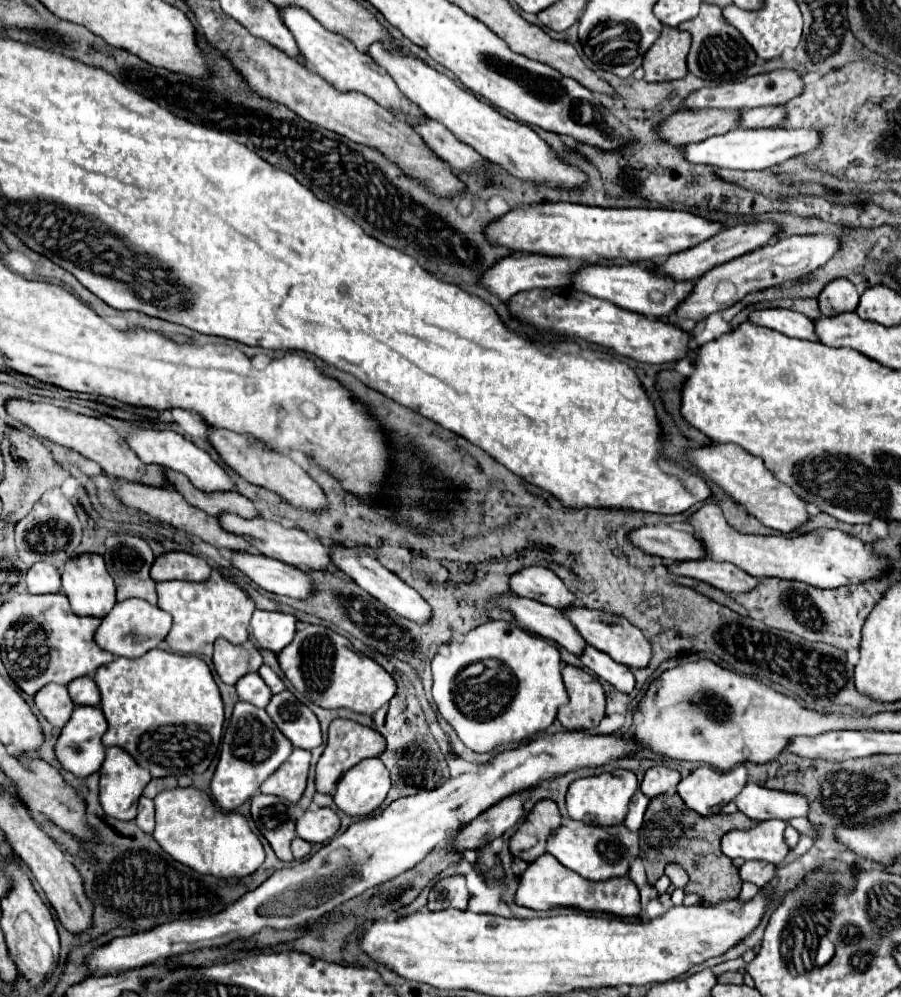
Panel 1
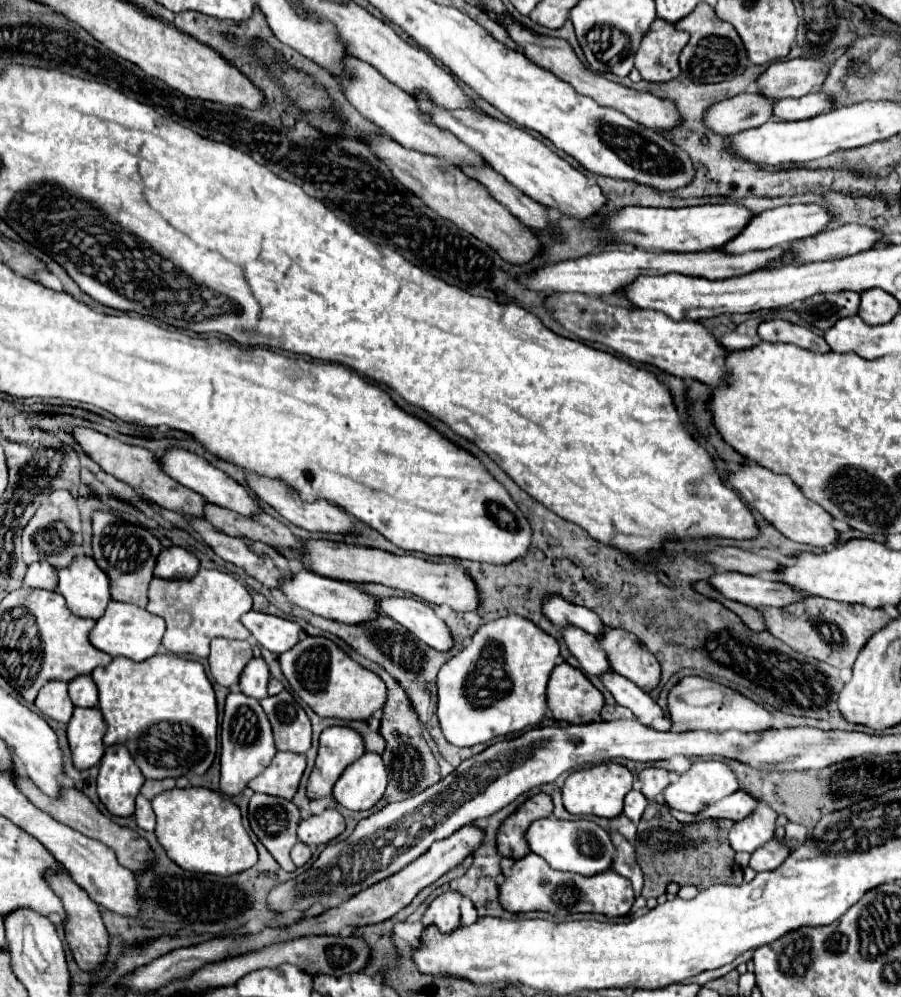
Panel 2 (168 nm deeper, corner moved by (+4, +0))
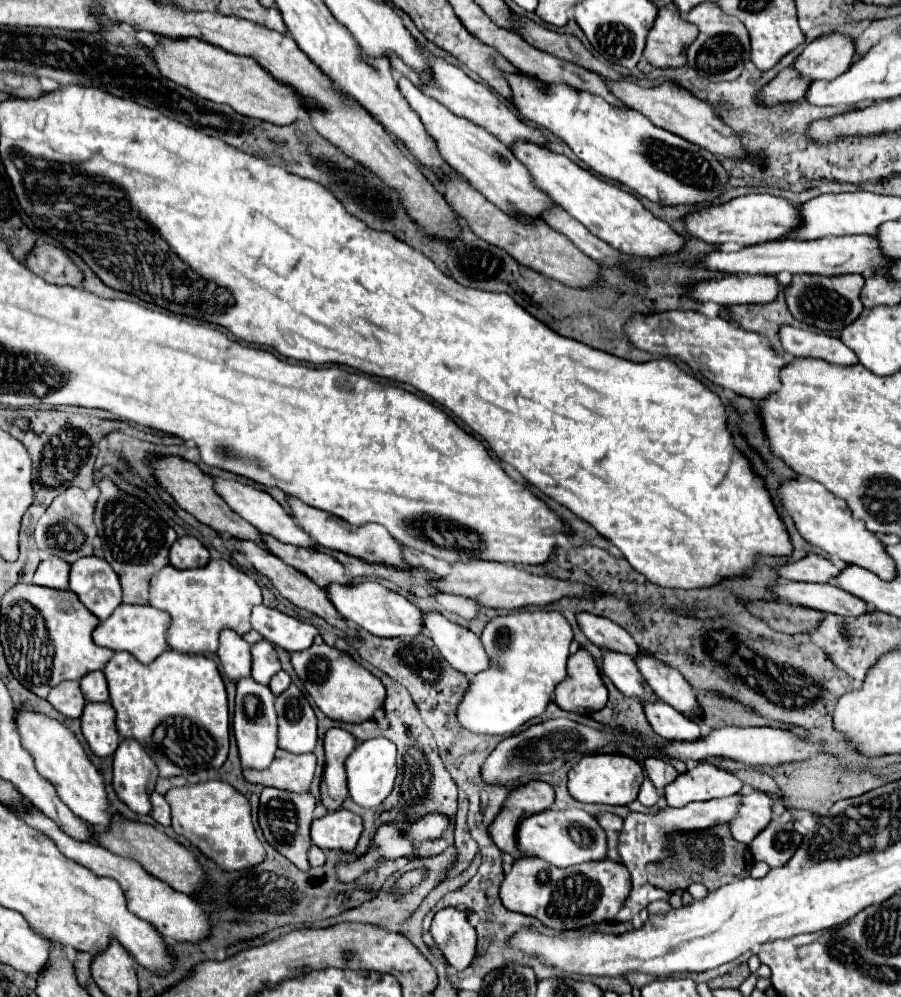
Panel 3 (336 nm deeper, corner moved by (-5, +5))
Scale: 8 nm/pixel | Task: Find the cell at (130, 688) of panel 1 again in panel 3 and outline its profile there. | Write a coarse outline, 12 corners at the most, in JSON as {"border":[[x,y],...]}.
{"border":[[115,652],[103,670],[117,730],[159,776],[221,768],[217,664]]}

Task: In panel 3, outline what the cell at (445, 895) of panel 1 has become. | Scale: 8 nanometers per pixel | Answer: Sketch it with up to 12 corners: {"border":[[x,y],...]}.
{"border":[[459,908],[433,916],[431,934],[457,970],[471,964],[477,934]]}

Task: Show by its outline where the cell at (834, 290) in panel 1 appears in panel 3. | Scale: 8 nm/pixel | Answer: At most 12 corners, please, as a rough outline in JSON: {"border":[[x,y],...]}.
{"border":[[799,274],[789,312],[819,330],[861,314],[865,278]]}

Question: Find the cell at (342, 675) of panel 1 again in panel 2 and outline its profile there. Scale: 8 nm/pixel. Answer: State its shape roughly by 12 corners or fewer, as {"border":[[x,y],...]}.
{"border":[[324,637],[280,655],[320,717],[364,721],[384,681]]}

